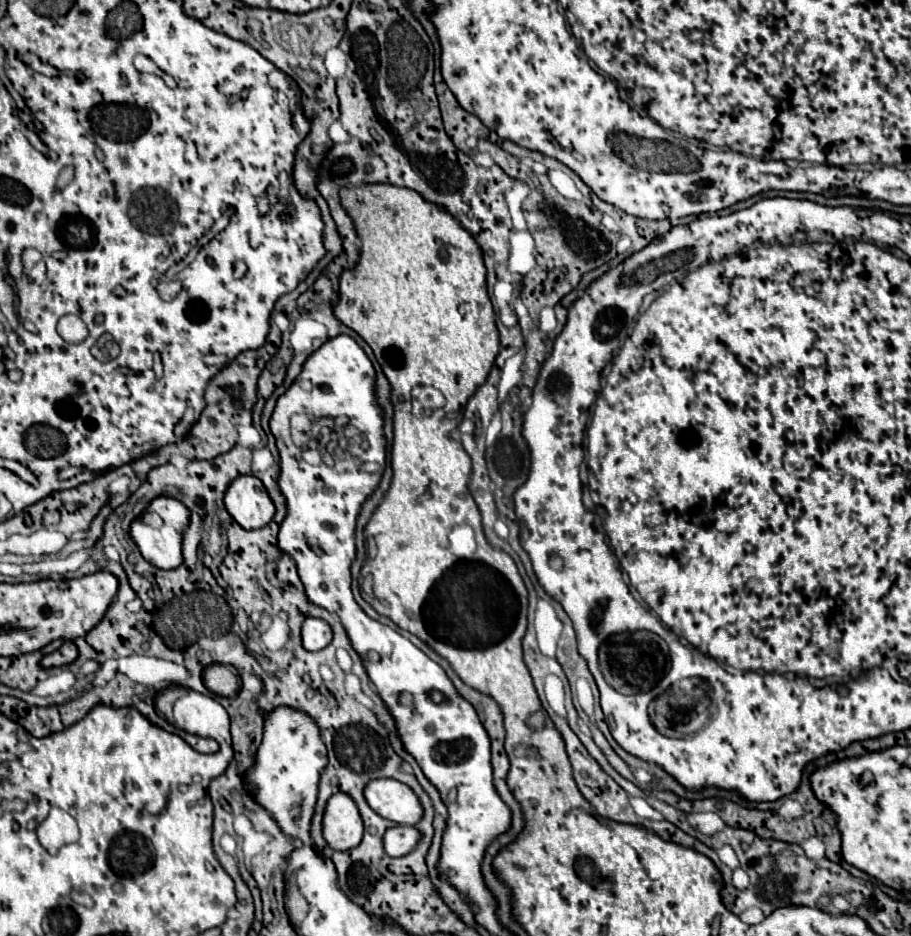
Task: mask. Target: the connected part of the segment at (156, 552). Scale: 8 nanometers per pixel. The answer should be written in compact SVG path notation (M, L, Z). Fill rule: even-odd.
M160 496L160 498L154 498L154 502L150 502L142 518L134 520L134 526L130 526L130 534L134 534L134 542L138 544L142 556L148 562L152 562L162 570L172 570L184 564L182 542L184 542L184 530L188 526L190 526L190 510L176 498Z

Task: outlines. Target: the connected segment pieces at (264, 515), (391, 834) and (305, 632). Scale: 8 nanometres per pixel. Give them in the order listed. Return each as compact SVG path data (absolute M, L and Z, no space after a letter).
M250 474L234 480L234 486L226 492L224 502L230 516L246 530L266 526L276 514L276 506L262 486L262 480Z
M394 826L384 834L384 850L390 856L406 856L418 846L420 840L422 834L416 826Z
M306 618L302 624L302 644L306 650L322 650L332 642L332 628L322 618Z

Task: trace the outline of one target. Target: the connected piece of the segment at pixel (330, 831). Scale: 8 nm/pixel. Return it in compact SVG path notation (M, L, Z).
M346 792L334 794L324 814L324 838L336 850L350 850L360 844L362 836L364 822L358 804Z

